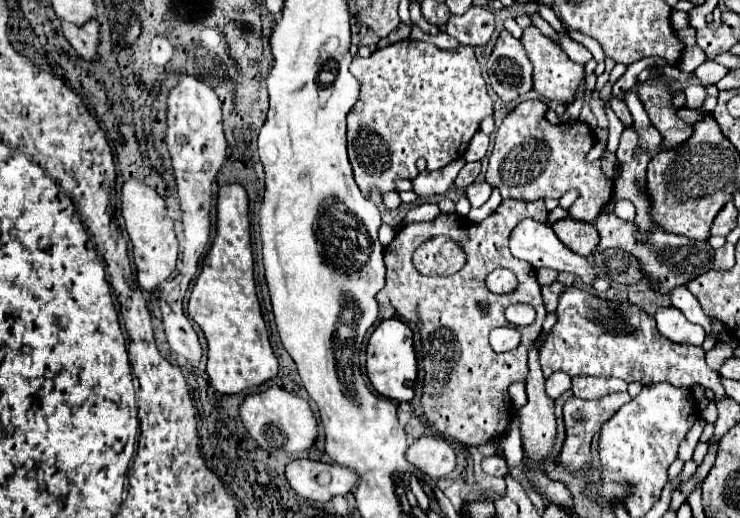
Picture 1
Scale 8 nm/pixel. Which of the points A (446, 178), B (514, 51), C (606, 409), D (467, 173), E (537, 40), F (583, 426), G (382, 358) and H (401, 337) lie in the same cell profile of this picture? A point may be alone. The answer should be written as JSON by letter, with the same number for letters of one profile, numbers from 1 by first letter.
{"A":1,"B":2,"C":3,"D":4,"E":5,"F":3,"G":6,"H":6}

